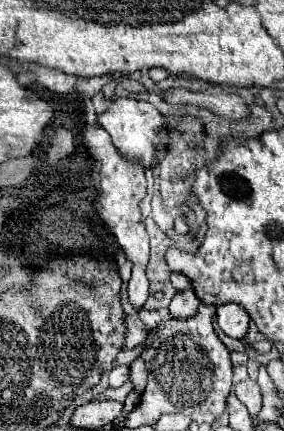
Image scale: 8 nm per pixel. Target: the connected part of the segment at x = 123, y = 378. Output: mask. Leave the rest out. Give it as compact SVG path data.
M118 365L110 371L110 387L122 387L126 381L130 381L130 367Z

